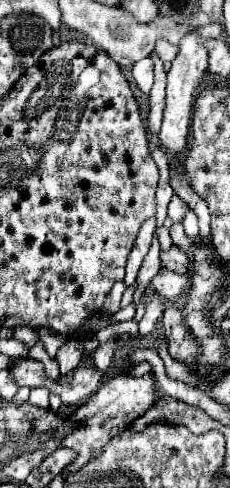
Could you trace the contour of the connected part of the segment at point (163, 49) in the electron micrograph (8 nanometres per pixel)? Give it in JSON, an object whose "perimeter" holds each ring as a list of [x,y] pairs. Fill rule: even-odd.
{"perimeter":[[[162,39],[162,41],[158,41],[158,43],[156,43],[154,51],[158,53],[158,57],[160,57],[160,59],[175,59],[178,53],[178,47],[170,45],[168,41],[164,41],[164,39]]]}

